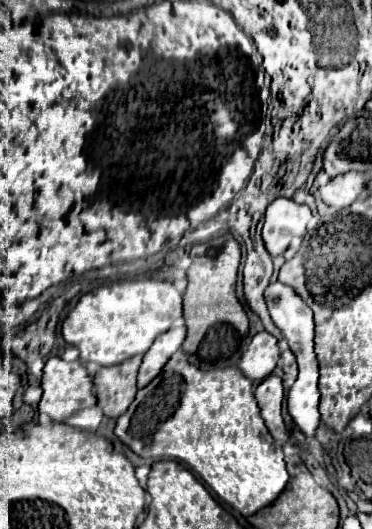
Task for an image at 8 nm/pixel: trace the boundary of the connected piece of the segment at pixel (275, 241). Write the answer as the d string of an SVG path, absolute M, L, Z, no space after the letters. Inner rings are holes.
M290 198L274 200L266 210L266 222L262 230L262 238L270 256L276 258L284 254L294 236L304 236L310 218L312 212L306 204L296 204Z

